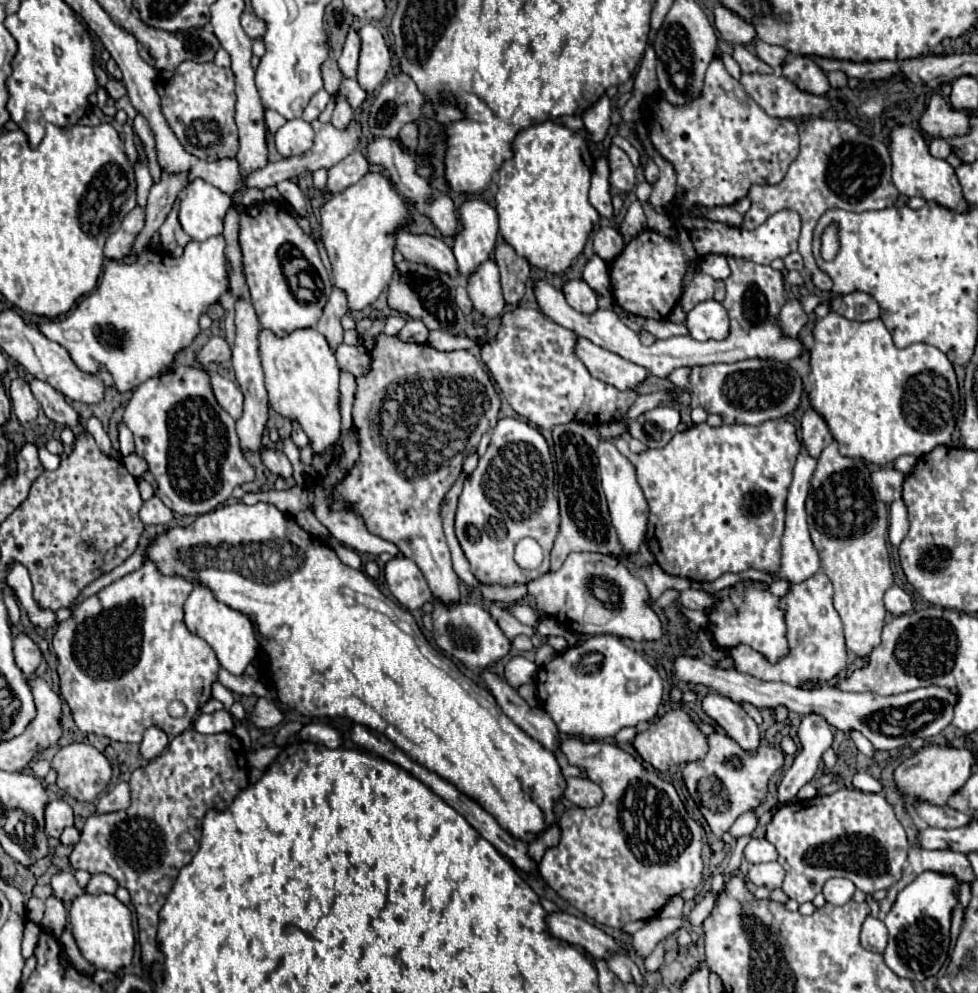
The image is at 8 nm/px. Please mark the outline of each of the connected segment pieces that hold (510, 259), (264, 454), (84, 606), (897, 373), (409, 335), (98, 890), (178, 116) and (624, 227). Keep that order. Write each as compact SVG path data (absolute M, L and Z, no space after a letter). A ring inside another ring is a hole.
M509 244L495 248L495 262L501 272L501 288L505 302L517 304L525 294L525 282L529 278L529 262L515 254Z
M261 446L259 448L259 456L263 460L263 464L275 472L277 476L283 476L283 478L291 478L293 476L293 468L291 468L291 462L287 460L287 456L275 448L275 446Z
M145 562L139 570L83 600L69 620L59 622L51 644L59 660L57 674L61 680L61 696L67 700L81 732L99 734L117 742L141 742L145 730L151 726L161 728L169 738L191 726L201 706L211 698L211 684L217 680L221 668L207 642L193 636L183 622L183 604L191 590L193 584L187 582L187 578L161 576L151 562ZM173 700L185 704L185 716L167 716L167 706Z
M835 312L823 320L817 320L813 338L815 346L809 352L809 382L813 388L809 392L809 400L811 406L825 418L843 456L863 458L877 466L887 466L901 454L921 458L939 444L951 444L951 432L955 430L955 416L959 414L961 404L953 364L941 350L929 344L911 344L901 350L893 344L893 338L881 318L851 322Z
M407 320L405 328L399 332L399 336L407 342L427 342L429 330L421 320Z
M93 874L85 886L87 894L103 894L103 892L113 894L115 890L117 890L117 882L107 874Z
M181 62L173 70L161 70L155 84L161 98L161 110L169 120L171 130L183 142L187 152L203 160L235 158L237 128L235 128L235 80L231 68L219 68L213 62Z
M633 200L627 210L625 210L625 216L619 224L619 232L625 240L625 244L635 238L639 232L643 232L647 228L647 222L645 222L645 212L643 212L643 202L641 200Z

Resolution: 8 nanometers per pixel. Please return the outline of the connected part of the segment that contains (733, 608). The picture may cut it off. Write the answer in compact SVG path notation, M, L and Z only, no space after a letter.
M745 580L715 594L717 604L709 612L707 630L713 634L713 640L719 648L729 650L743 642L753 650L765 654L771 662L777 662L779 658L783 658L783 654L787 654L787 638L785 638L787 626L783 612L779 610L779 598L769 594L765 586L767 586L765 582Z

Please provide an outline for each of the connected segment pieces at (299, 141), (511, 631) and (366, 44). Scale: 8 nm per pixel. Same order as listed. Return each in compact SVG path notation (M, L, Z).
M297 118L287 120L275 134L275 146L283 156L299 156L313 146L313 128L309 122Z
M487 602L487 610L489 610L489 612L491 612L491 616L497 620L499 628L503 630L503 634L505 634L509 640L513 640L513 638L515 638L515 636L519 636L519 634L533 636L533 628L531 628L531 626L525 626L525 624L517 622L517 620L515 620L507 610L497 608L493 602Z
M365 24L359 30L361 34L361 56L359 56L359 74L357 82L367 92L367 100L373 98L375 88L385 80L391 68L391 54L385 46L381 32L373 24Z

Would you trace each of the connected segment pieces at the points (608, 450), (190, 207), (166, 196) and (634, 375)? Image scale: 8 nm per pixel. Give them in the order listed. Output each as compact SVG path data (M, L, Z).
M601 440L599 448L597 448L597 458L599 458L599 476L601 476L601 486L609 504L609 512L611 512L611 520L613 526L619 534L619 542L621 546L635 554L639 550L639 544L645 538L645 530L647 530L647 518L649 518L649 506L647 500L641 492L641 486L637 484L635 478L635 468L631 466L631 462L619 454L619 450L615 448L613 442Z
M193 180L187 186L187 194L183 192L179 224L185 234L191 236L191 240L205 242L207 238L219 236L223 232L223 214L229 206L229 194L203 180Z
M163 172L163 178L159 184L153 184L151 192L149 192L149 198L147 198L147 206L145 206L145 226L143 230L137 234L133 246L131 246L131 252L123 258L123 262L135 262L137 256L149 248L149 242L151 242L151 236L159 230L159 226L165 222L171 206L173 206L173 200L175 196L181 194L181 190L185 188L187 184L187 178L185 174L165 174Z
M581 336L575 338L575 356L587 366L587 370L595 378L619 390L637 388L637 384L643 382L647 376L647 370L643 370L643 366L637 366L625 358L619 358L617 354L603 350L601 346L595 346L593 342Z

